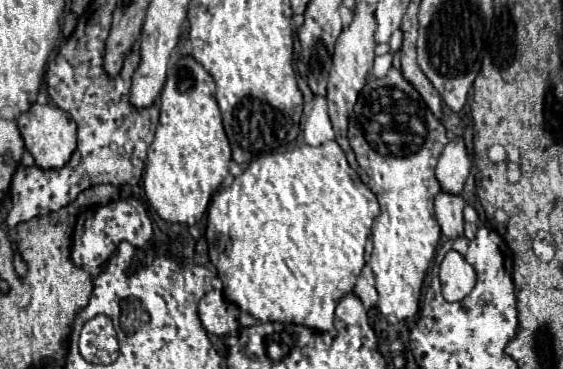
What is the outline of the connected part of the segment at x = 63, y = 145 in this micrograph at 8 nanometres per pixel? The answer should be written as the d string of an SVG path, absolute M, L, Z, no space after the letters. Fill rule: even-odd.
M33 103L27 113L21 113L17 119L21 137L25 141L25 149L33 155L35 165L49 171L49 169L61 169L75 151L75 139L77 139L77 127L67 111L61 111L55 105L39 105Z

